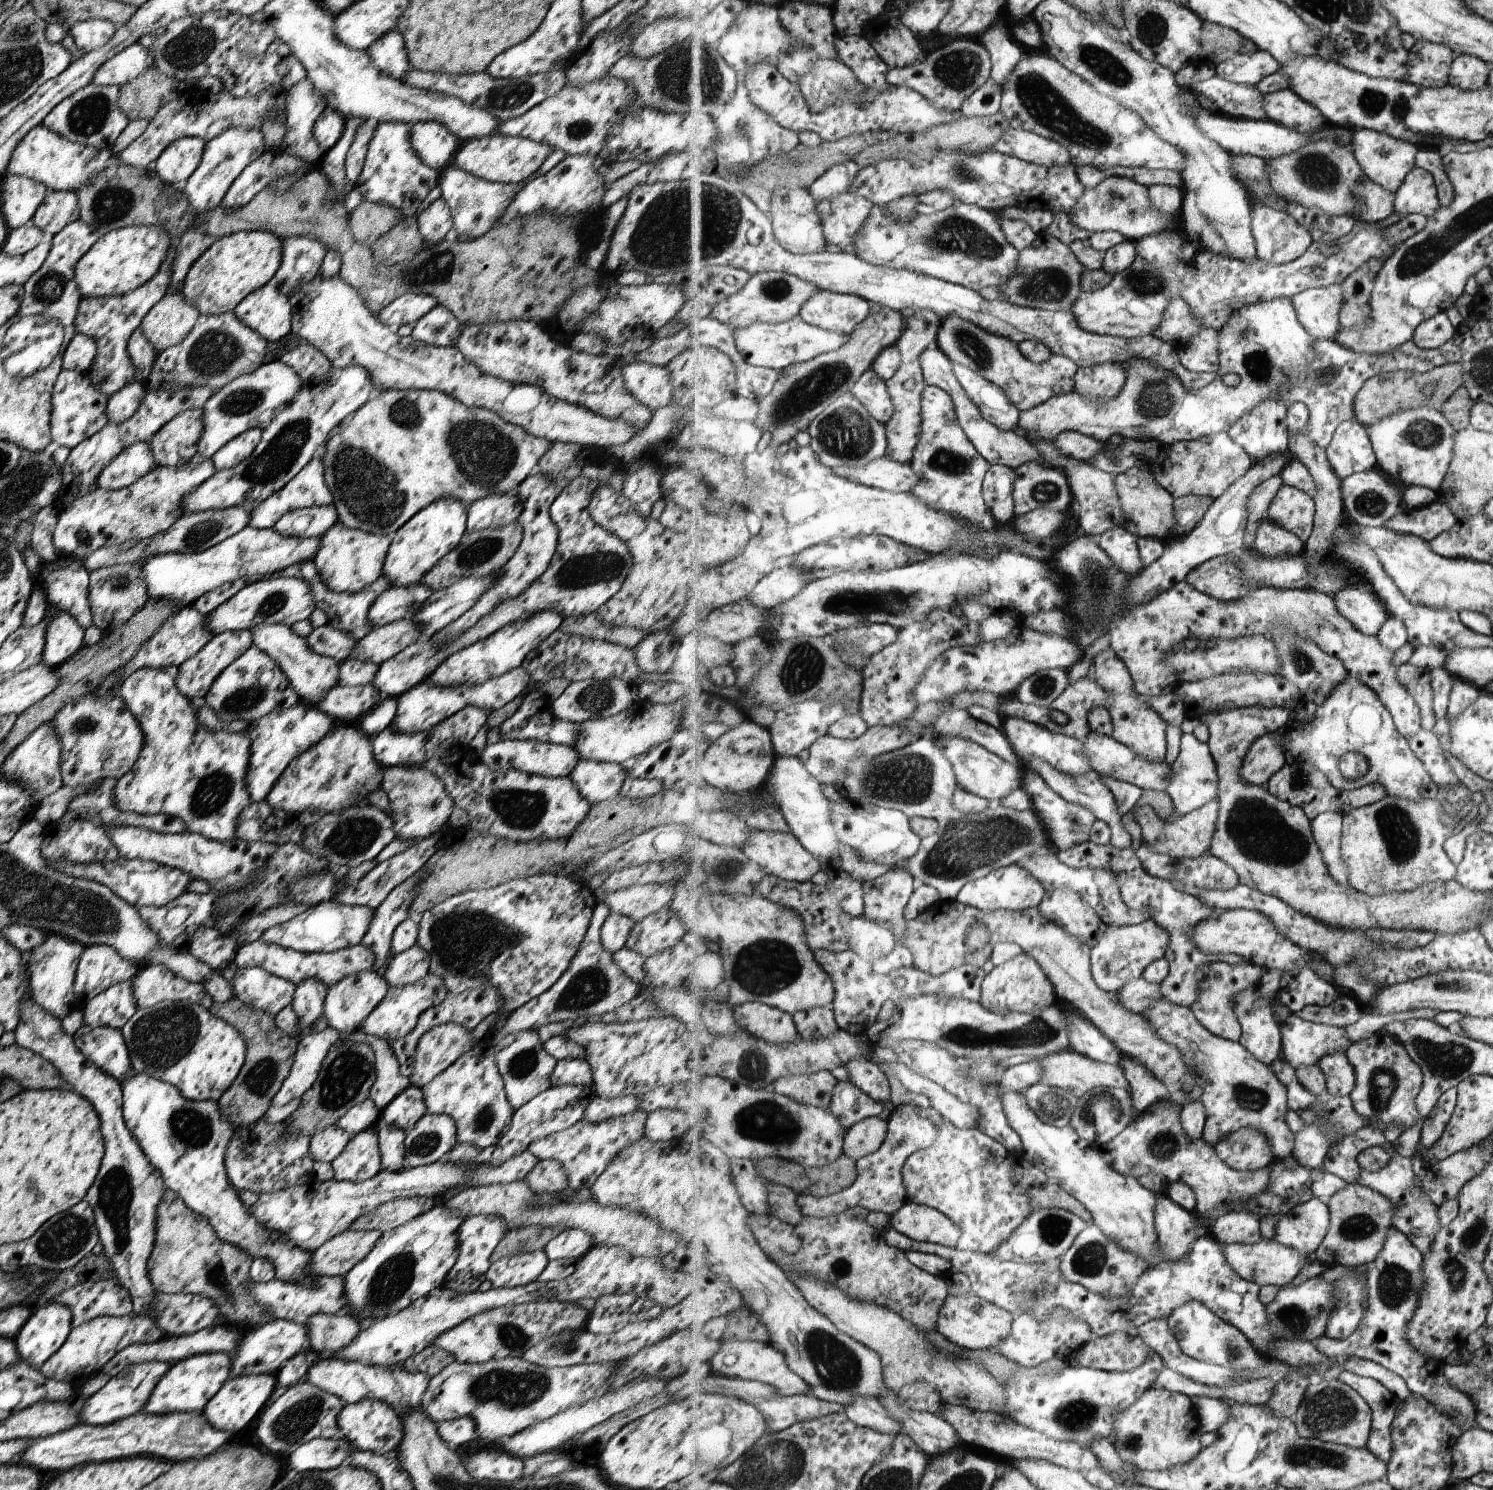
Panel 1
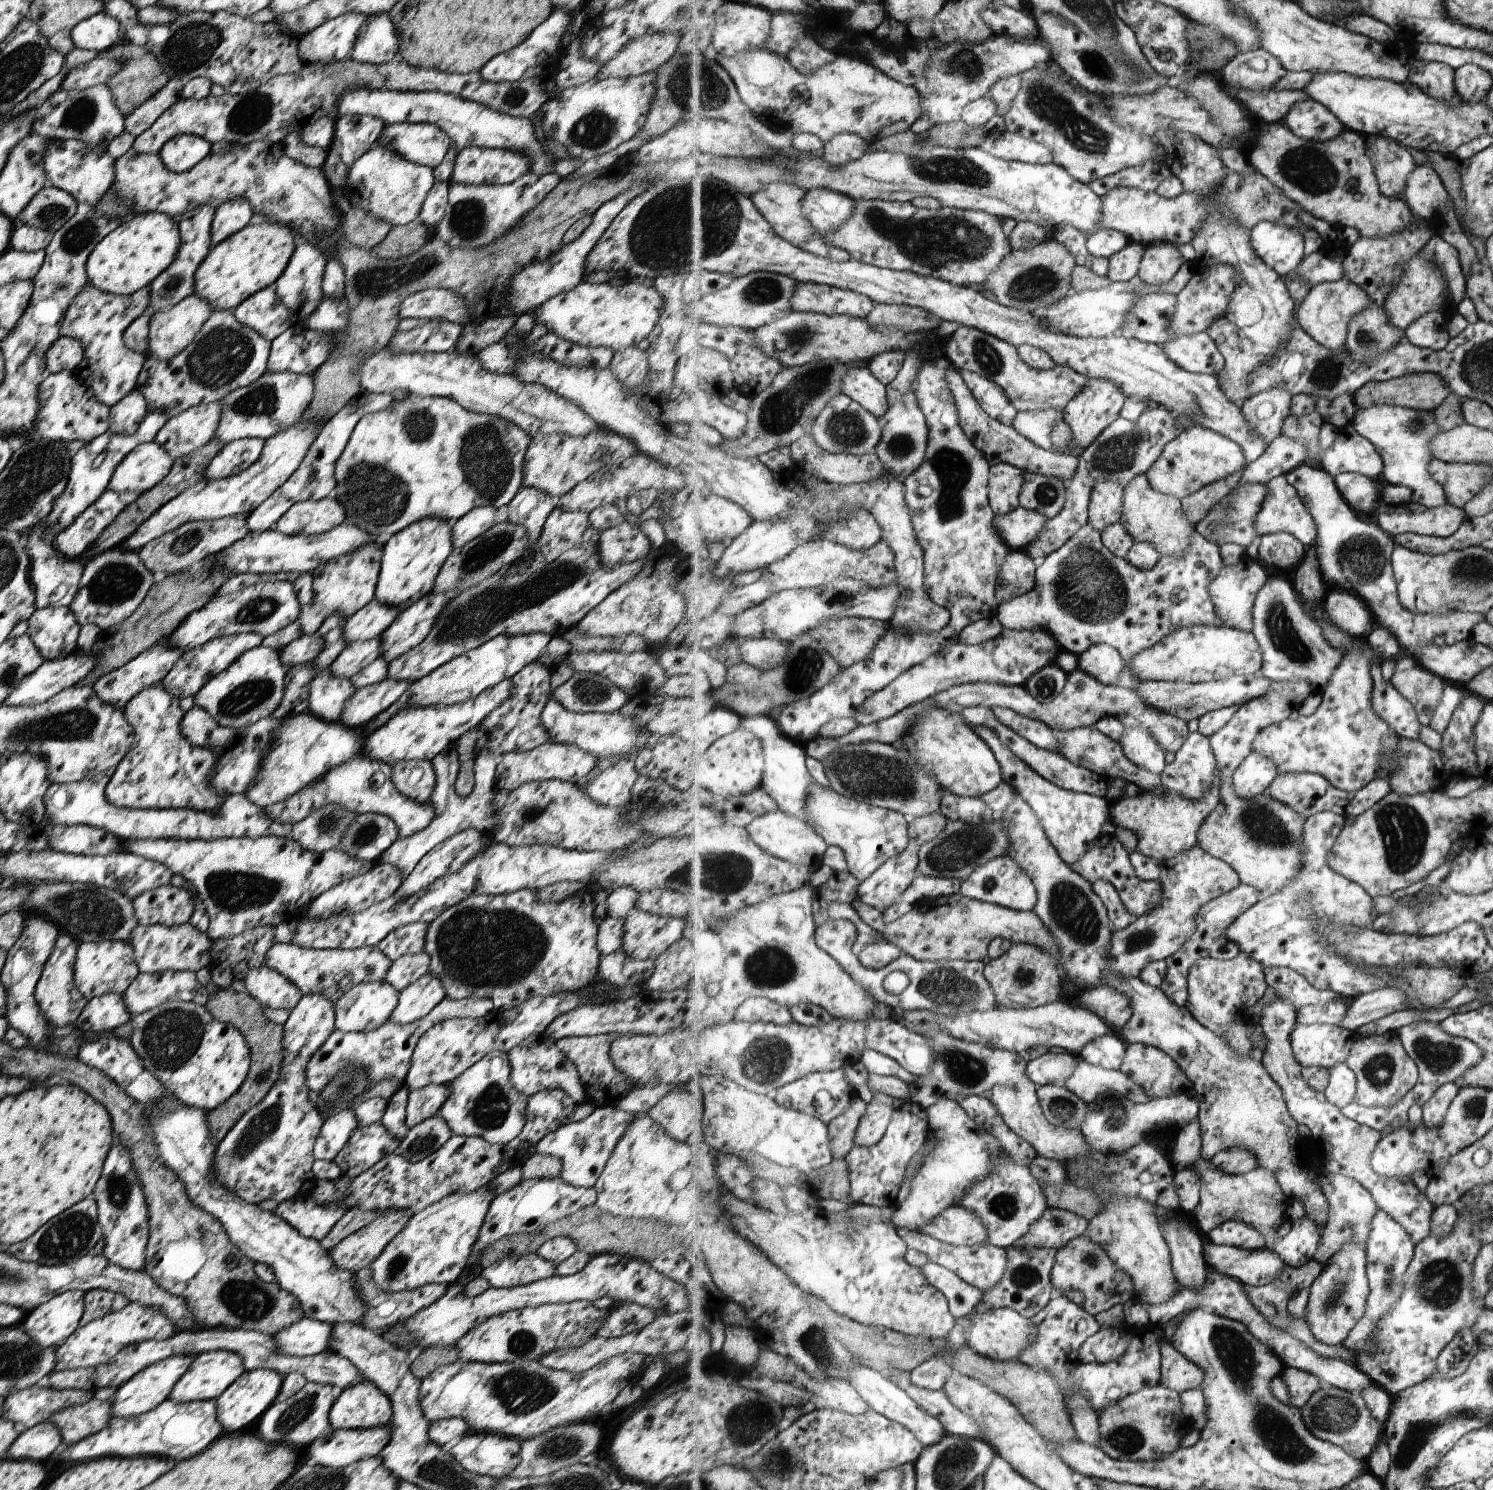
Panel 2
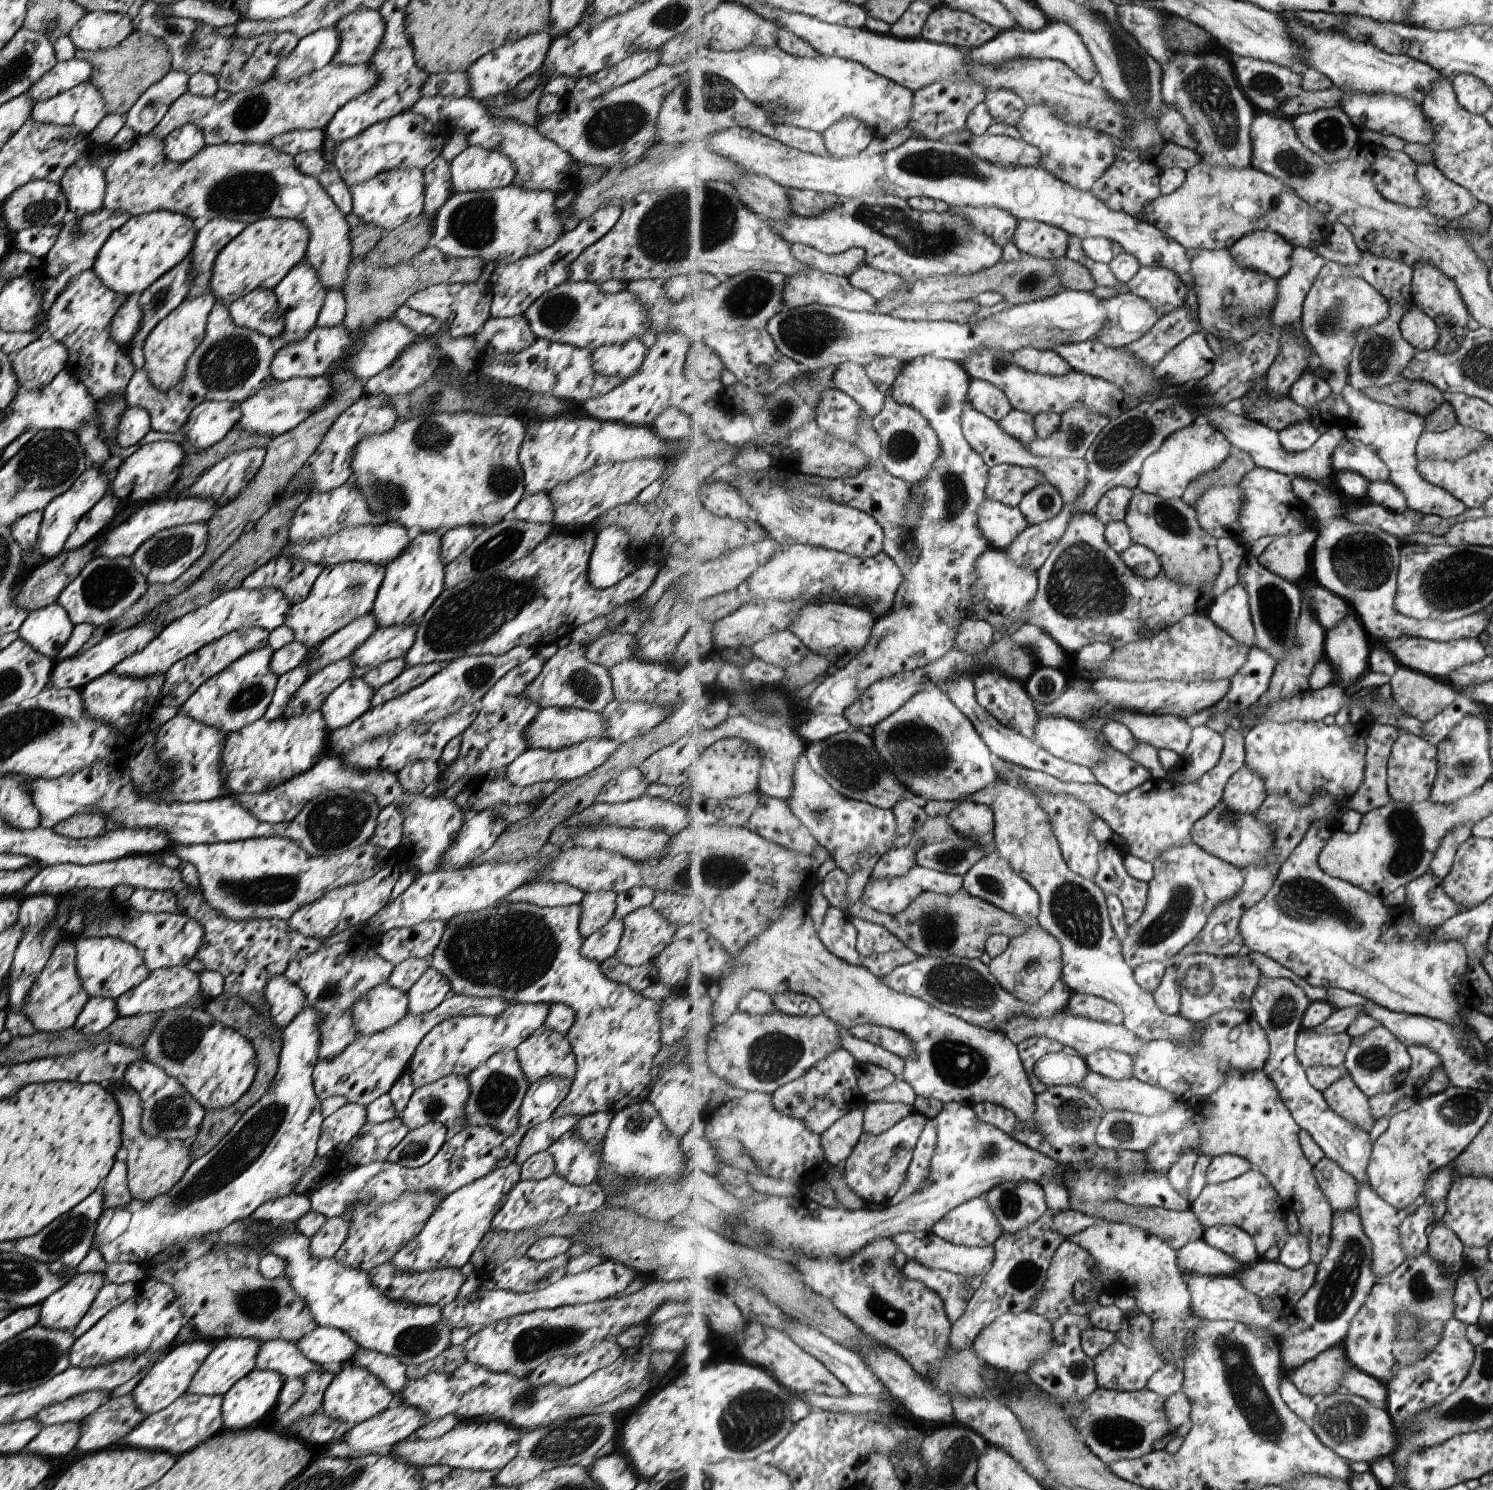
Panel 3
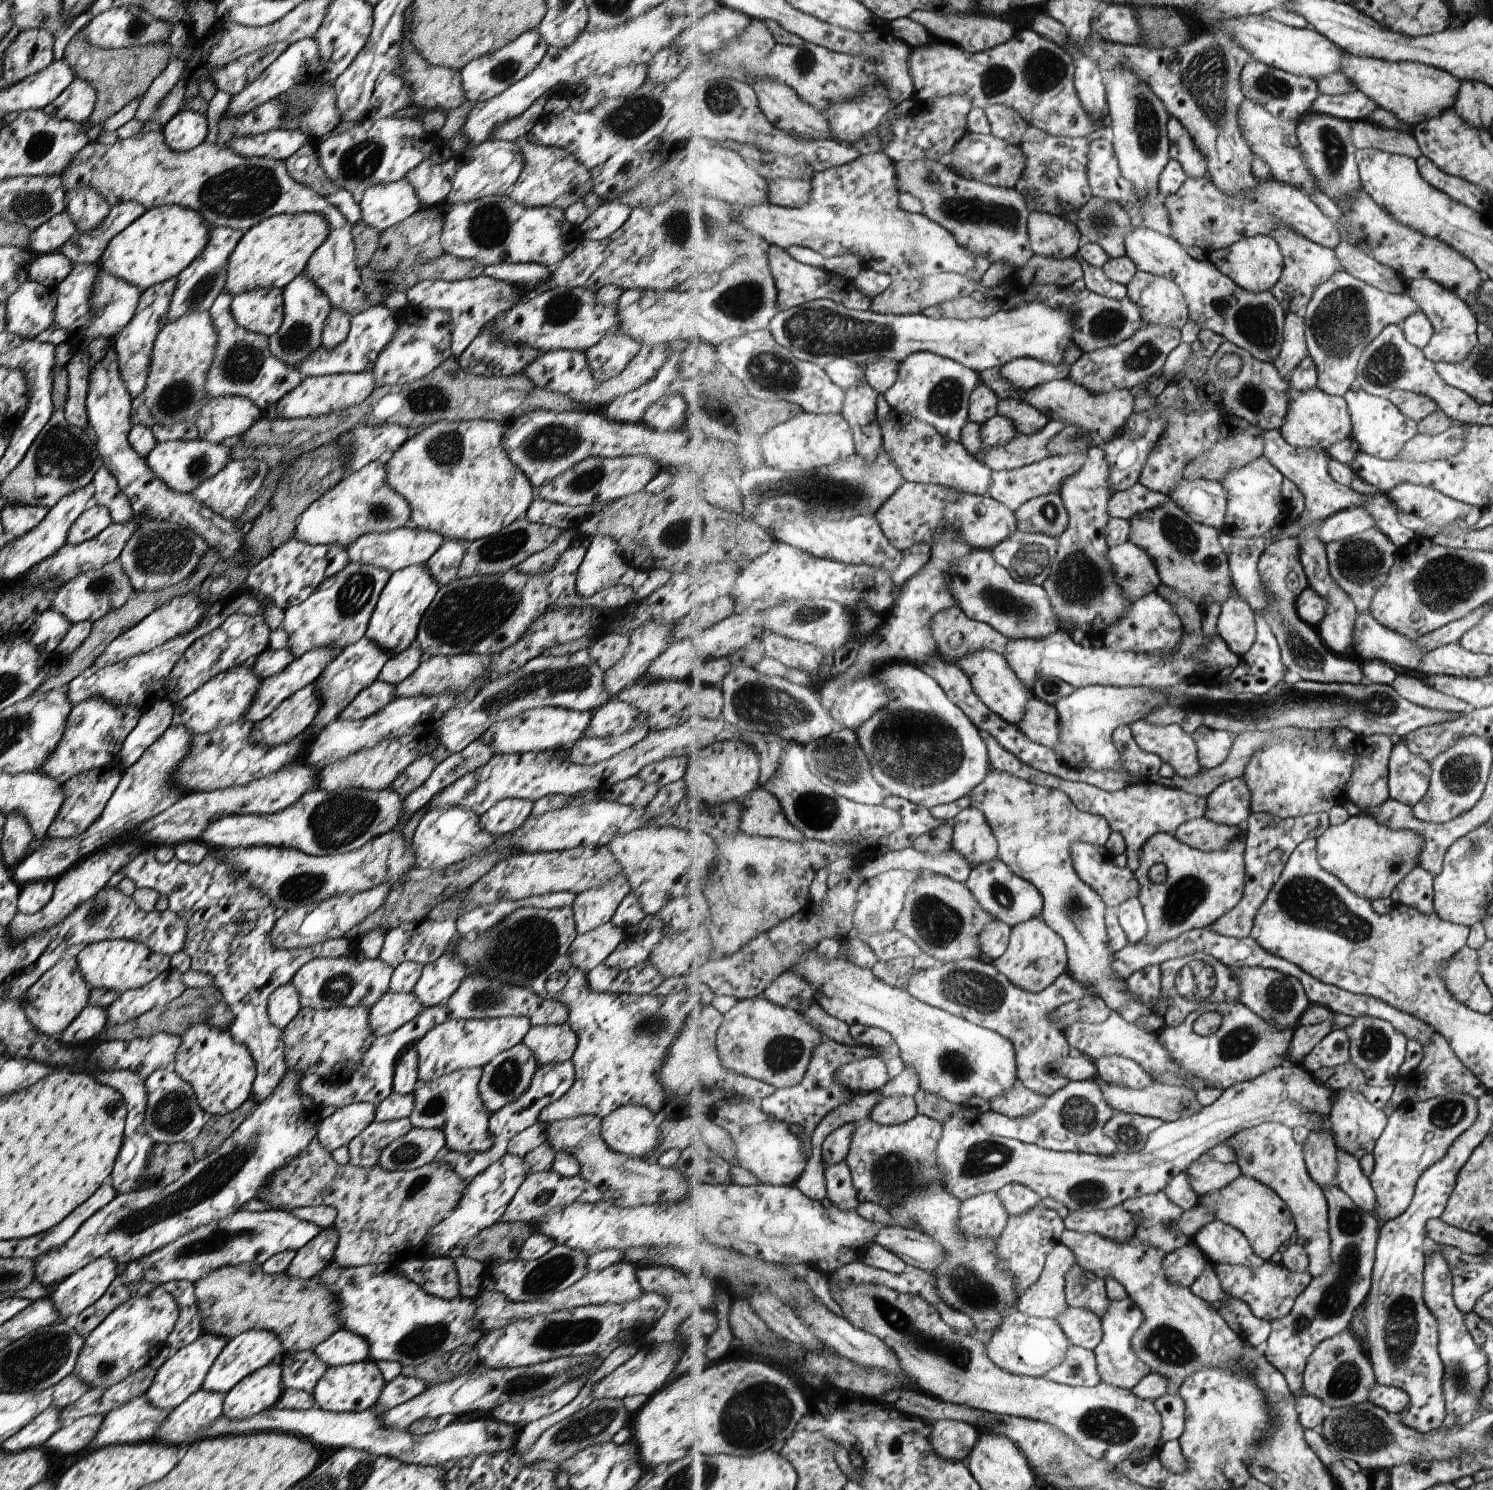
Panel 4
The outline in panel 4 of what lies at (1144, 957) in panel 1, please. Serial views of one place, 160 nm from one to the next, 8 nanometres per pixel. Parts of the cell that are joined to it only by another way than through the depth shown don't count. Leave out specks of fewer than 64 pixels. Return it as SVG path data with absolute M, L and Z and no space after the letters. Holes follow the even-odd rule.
M1246 828L1233 844L1226 846L1226 850L1218 851L1196 849L1168 832L1154 834L1143 845L1141 866L1134 875L1140 884L1138 899L1144 908L1148 930L1139 943L1160 945L1187 931L1211 927L1243 900L1246 890L1245 836ZM1155 864L1166 866L1166 881L1157 883L1149 878L1149 870Z

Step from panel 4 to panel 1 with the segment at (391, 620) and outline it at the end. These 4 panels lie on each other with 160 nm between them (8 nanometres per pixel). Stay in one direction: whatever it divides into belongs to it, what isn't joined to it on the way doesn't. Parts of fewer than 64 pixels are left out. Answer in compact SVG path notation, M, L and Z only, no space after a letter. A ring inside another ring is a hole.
M439 499L416 512L394 532L381 569L391 588L419 583L444 554L459 544L465 530L465 512L466 508L457 499Z

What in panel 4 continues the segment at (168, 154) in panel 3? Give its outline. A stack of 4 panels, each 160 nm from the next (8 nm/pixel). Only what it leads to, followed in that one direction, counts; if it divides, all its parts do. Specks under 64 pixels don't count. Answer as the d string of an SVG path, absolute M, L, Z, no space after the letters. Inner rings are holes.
M181 109L160 130L166 145L175 152L188 151L204 142L207 134L206 116L199 111Z

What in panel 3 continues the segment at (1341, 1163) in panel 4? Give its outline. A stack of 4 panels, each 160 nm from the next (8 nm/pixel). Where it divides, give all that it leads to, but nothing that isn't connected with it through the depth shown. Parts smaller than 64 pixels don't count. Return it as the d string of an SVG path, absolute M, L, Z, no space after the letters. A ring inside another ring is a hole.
M1358 1182L1358 1184L1359 1206L1357 1210L1360 1212L1367 1237L1372 1242L1375 1276L1378 1280L1383 1280L1387 1274L1399 1269L1399 1266L1402 1266L1407 1258L1407 1250L1403 1248L1403 1240L1399 1236L1404 1214L1397 1210L1395 1206L1391 1206L1386 1199L1381 1198L1369 1184L1361 1184L1361 1182Z

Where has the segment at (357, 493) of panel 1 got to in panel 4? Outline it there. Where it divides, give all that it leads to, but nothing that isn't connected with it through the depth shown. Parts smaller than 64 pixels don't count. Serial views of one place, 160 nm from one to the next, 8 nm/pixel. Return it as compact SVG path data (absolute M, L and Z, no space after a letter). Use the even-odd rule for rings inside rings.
M473 419L470 421L436 421L427 425L421 430L417 429L412 432L412 435L404 441L399 448L386 457L386 483L389 488L392 488L395 493L403 497L409 505L410 517L408 518L408 526L428 531L435 531L445 539L459 539L471 541L489 537L499 530L509 526L515 519L523 516L527 507L531 504L531 489L532 484L527 480L527 477L507 458L505 446L505 434L509 433L507 424L500 424L495 421L483 419Z

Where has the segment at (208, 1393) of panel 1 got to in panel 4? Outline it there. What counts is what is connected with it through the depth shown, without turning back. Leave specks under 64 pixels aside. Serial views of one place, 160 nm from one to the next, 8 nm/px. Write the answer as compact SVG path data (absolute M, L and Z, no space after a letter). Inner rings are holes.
M251 1329L243 1331L241 1334L227 1340L227 1344L223 1350L215 1357L211 1363L203 1382L201 1389L206 1391L215 1391L227 1393L230 1391L243 1377L251 1374L254 1370L265 1366L267 1363L276 1361L285 1351L280 1345L280 1340L275 1333L268 1330Z

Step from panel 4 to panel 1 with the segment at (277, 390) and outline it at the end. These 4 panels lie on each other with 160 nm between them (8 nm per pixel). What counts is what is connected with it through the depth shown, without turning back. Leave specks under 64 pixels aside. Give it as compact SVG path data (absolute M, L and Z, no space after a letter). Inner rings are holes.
M233 311L218 315L200 314L179 344L157 354L145 381L141 380L139 384L147 391L208 386L215 392L235 377L254 371L264 360L267 348L268 342L245 326Z

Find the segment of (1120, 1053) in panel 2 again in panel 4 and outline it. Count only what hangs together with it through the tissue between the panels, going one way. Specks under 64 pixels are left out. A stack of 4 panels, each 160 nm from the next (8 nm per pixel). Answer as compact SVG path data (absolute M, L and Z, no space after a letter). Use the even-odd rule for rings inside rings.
M1115 1055L1099 1059L1096 1065L1098 1078L1114 1085L1141 1090L1152 1081L1146 1070L1133 1059Z

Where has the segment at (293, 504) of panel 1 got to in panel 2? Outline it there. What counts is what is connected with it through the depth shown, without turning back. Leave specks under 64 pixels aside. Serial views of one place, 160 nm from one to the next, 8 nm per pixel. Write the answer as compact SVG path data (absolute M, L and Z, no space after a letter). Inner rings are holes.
M360 390L339 412L336 412L321 428L303 455L299 466L289 475L278 489L275 489L263 502L247 514L246 525L249 531L263 532L274 528L276 520L292 505L299 501L321 500L327 497L335 484L333 476L336 460L343 452L349 435L357 421L366 414L387 409L394 402L392 394L370 393Z

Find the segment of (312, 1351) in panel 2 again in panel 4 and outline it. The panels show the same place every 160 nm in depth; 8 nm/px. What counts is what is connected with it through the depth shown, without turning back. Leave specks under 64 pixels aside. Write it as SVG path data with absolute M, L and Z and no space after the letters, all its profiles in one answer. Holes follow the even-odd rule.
M343 1328L331 1334L325 1341L320 1342L313 1350L321 1362L329 1367L361 1363L362 1360L369 1358L368 1342Z

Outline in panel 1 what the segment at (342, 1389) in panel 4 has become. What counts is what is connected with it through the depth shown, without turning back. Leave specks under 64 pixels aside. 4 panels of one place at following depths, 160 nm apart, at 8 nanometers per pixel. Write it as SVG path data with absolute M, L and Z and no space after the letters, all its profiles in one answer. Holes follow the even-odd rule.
M367 1397L358 1399L354 1403L343 1403L341 1410L337 1413L336 1421L339 1435L347 1439L353 1449L358 1451L392 1454L402 1437L401 1418L388 1404L379 1399Z

